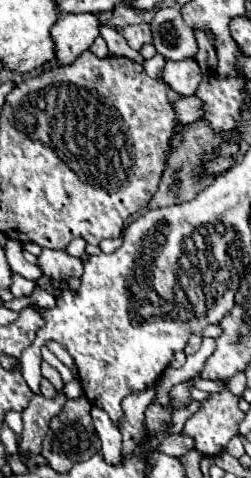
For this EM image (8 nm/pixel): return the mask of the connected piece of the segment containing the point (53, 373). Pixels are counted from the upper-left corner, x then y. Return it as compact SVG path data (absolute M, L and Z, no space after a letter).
M43 360L43 364L41 364L41 374L43 374L43 378L47 378L55 388L57 388L57 392L63 392L63 380L61 380L61 376L59 376L59 372L51 366L51 364L47 364L45 360Z

